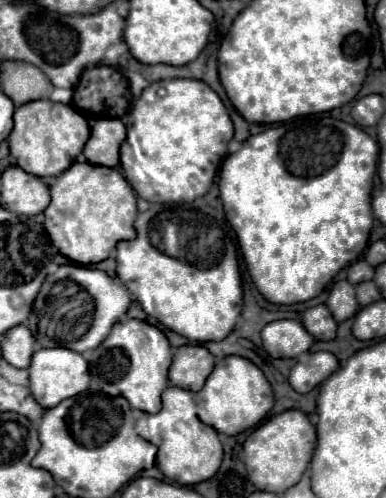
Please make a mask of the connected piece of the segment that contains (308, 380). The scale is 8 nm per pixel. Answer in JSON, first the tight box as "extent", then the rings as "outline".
{"extent":[289,351,339,393],"outline":[[[317,351],[299,357],[295,367],[291,369],[289,383],[297,393],[309,393],[317,385],[329,377],[329,373],[335,373],[339,369],[339,361],[329,351]]]}

